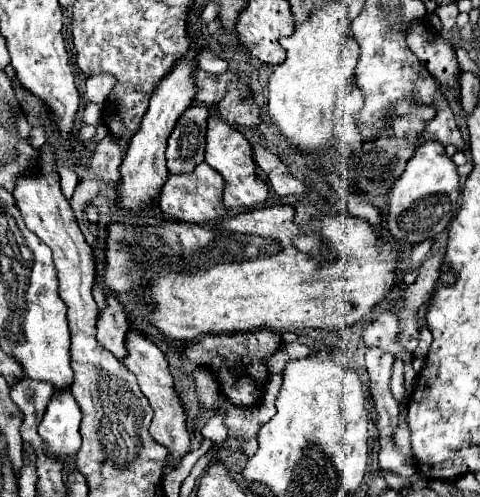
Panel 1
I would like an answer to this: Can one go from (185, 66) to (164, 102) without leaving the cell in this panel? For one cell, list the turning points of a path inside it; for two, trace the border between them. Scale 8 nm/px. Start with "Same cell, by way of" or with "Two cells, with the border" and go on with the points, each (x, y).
Same cell, by way of (173, 86)

